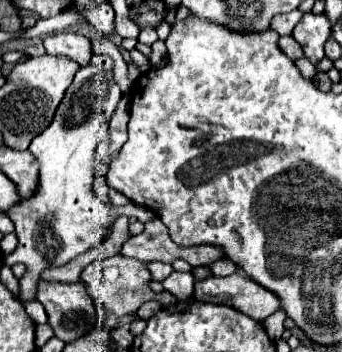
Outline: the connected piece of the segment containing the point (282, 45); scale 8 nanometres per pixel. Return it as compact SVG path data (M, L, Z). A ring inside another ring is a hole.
M282 36L282 38L278 40L278 48L280 48L290 60L298 60L298 58L304 56L302 46L300 46L292 36Z

